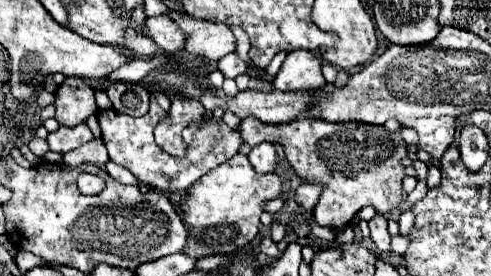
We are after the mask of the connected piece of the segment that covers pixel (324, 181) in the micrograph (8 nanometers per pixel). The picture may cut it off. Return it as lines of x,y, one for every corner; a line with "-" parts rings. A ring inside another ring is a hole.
309,116
309,118
295,120
291,124
271,124
271,126
259,122
257,118
245,118
239,124
239,132
243,134
243,140
249,146
257,146
261,142
281,144
295,174
307,184
323,186
323,192
317,202
317,210
313,210
313,218
317,214
319,226
327,226
327,228
339,232
339,230
347,228
351,224
351,220
355,218
355,214
365,206
373,206
379,214
389,214
403,202
401,180
405,178
405,166
401,164
401,160
407,158
407,144
403,140
399,144
395,144
395,140
399,140
399,134
401,134
399,130
387,132
383,126
375,126
375,124
367,124
367,122
337,122
335,124
335,122
327,122
327,120

